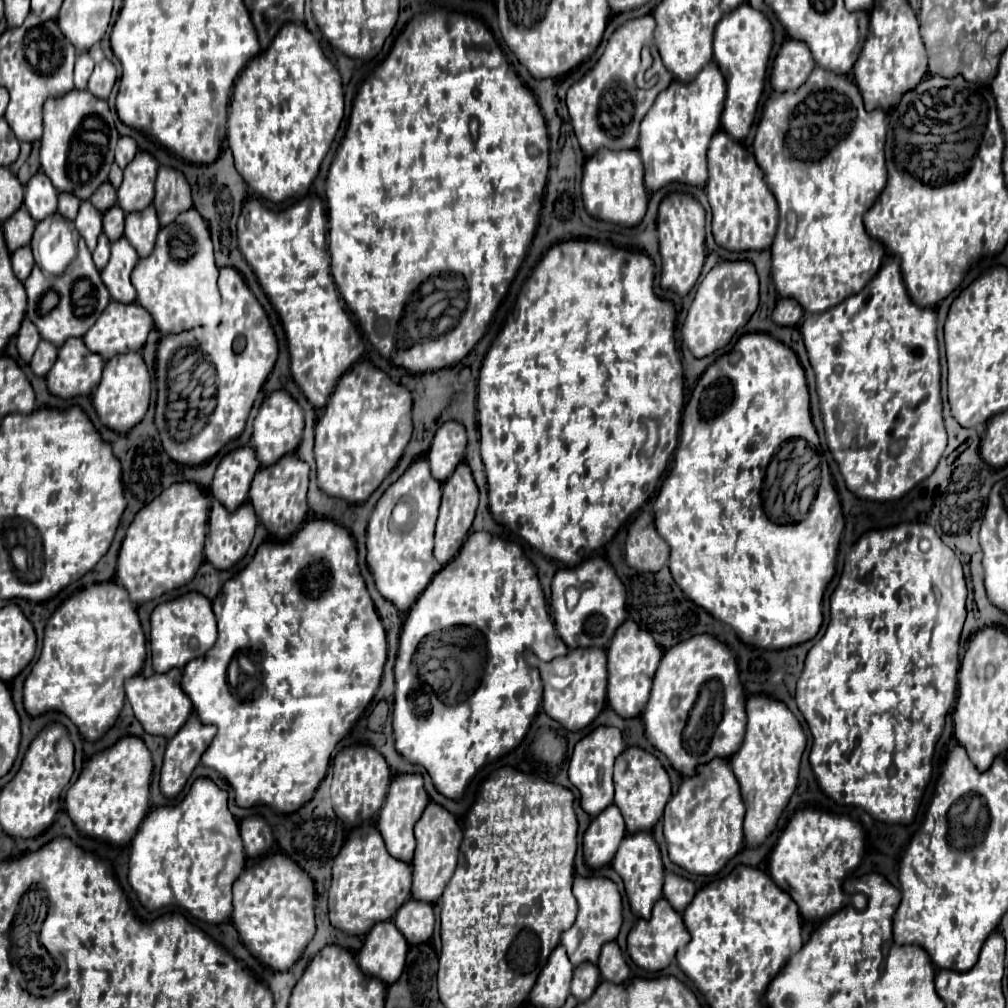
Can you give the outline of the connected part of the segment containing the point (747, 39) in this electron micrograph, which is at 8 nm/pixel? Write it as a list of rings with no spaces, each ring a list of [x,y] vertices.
[[[747,3],[727,13],[715,27],[713,61],[719,65],[727,83],[727,99],[725,99],[725,111],[721,117],[721,129],[735,141],[745,139],[755,121],[757,105],[761,101],[763,87],[765,87],[771,49],[773,49],[773,29],[769,19]]]

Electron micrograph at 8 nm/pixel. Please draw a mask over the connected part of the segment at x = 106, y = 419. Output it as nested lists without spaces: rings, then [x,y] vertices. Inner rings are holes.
[[[127,353],[127,357],[115,357],[115,361],[107,361],[103,369],[103,379],[92,394],[93,407],[99,415],[99,421],[115,433],[131,431],[147,413],[151,393],[151,379],[145,367],[145,361],[139,353]]]

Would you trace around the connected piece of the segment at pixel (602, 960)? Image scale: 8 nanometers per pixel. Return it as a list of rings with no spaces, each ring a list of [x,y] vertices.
[[[615,941],[603,945],[597,967],[601,971],[601,977],[611,983],[623,983],[629,977],[629,967],[627,967],[623,953]]]

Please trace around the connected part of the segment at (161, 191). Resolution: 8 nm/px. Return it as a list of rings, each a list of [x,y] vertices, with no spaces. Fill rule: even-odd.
[[[159,167],[157,173],[157,193],[153,205],[157,207],[161,227],[167,227],[175,221],[175,217],[183,211],[189,211],[191,205],[191,189],[181,171],[171,167]]]

